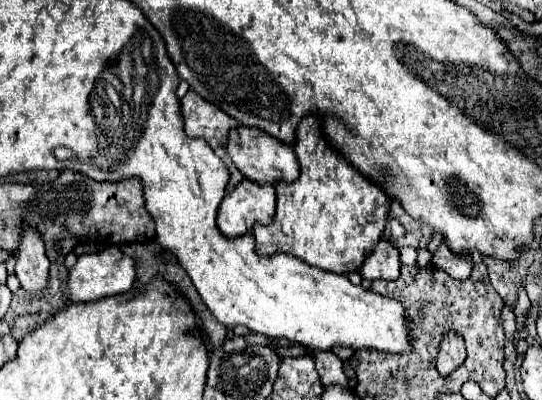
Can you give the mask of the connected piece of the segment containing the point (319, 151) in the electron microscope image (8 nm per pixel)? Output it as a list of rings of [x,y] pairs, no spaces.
[[[305,117],[297,129],[297,143],[295,151],[301,165],[301,175],[295,183],[277,183],[277,213],[271,225],[255,225],[253,237],[257,241],[259,255],[275,255],[275,253],[289,253],[305,263],[313,263],[319,269],[349,275],[359,271],[363,261],[371,255],[371,249],[379,243],[385,221],[387,221],[387,197],[379,187],[373,187],[361,173],[351,169],[333,149],[325,143],[321,135],[321,123],[317,117]]]

